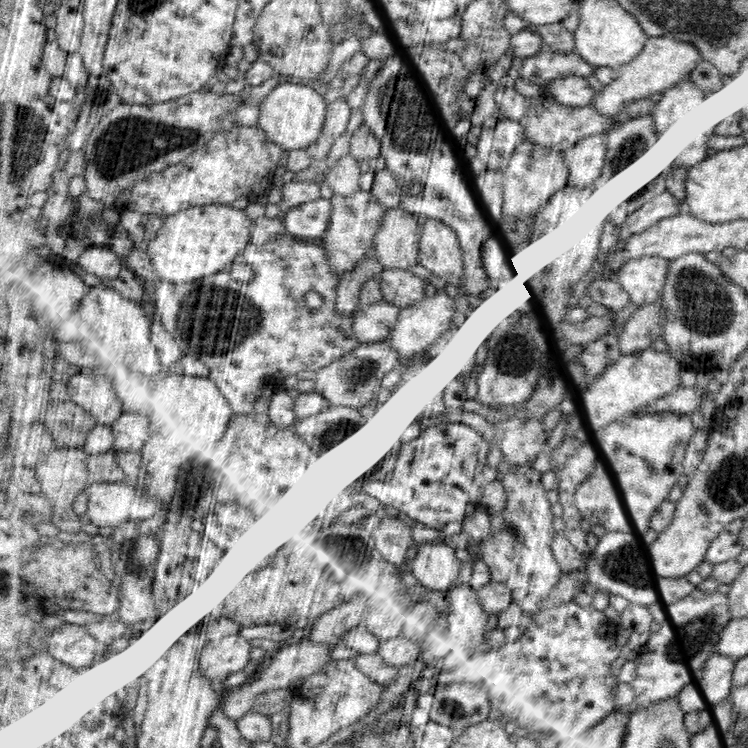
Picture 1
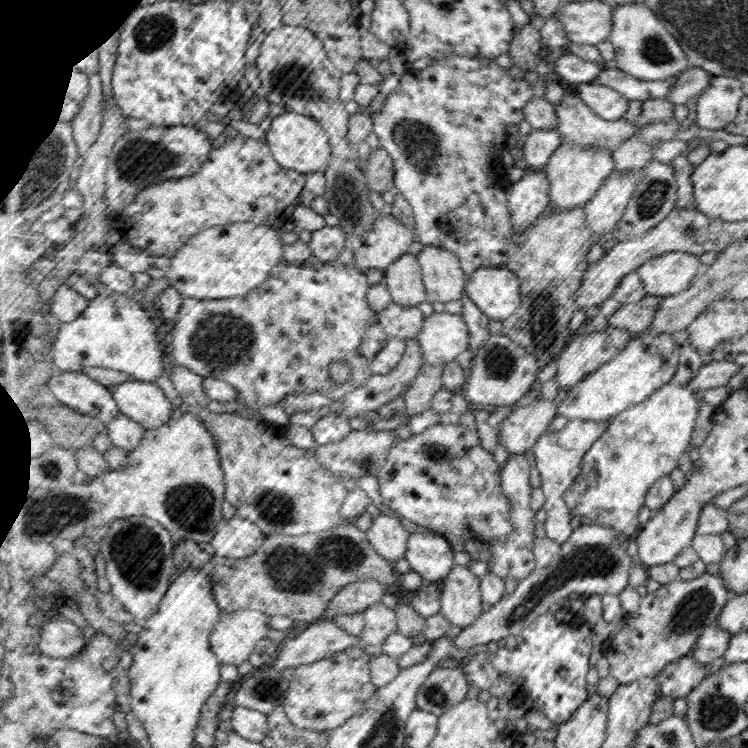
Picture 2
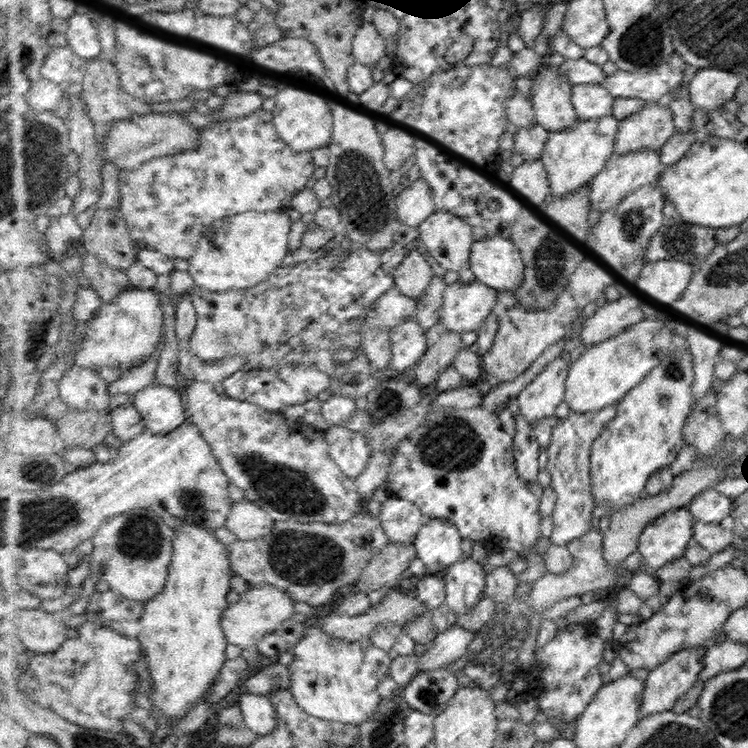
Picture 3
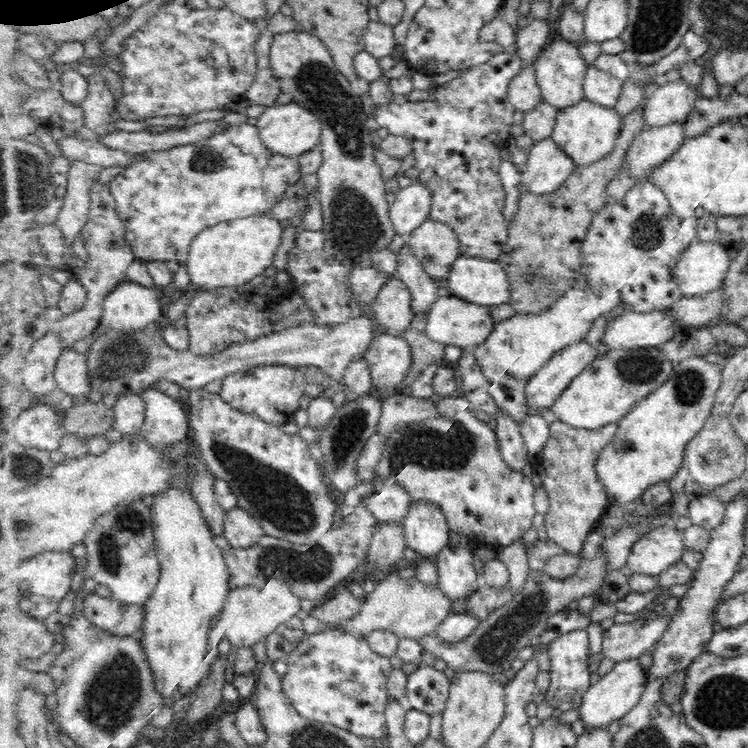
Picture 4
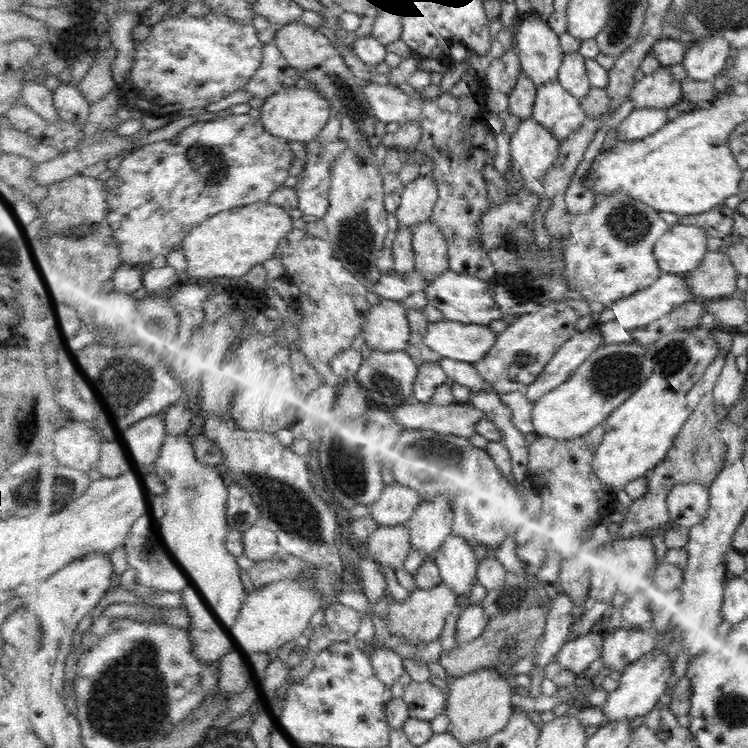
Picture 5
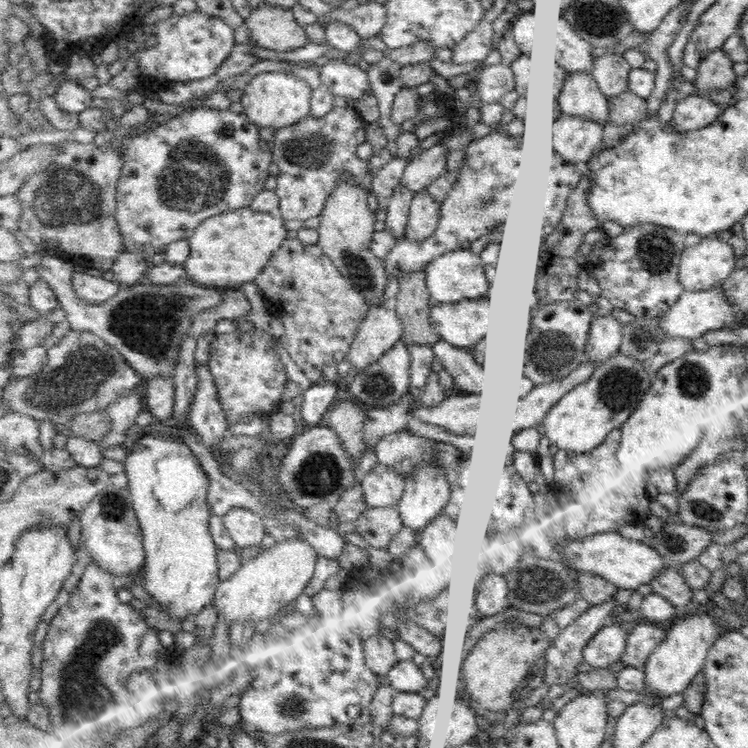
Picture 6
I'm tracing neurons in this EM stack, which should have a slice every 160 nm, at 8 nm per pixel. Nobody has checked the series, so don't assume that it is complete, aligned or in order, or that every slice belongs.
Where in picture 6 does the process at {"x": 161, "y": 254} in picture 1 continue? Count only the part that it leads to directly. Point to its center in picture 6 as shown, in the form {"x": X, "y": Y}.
{"x": 231, "y": 250}

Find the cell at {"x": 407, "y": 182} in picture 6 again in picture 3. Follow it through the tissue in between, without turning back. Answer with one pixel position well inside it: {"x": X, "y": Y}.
{"x": 415, "y": 204}

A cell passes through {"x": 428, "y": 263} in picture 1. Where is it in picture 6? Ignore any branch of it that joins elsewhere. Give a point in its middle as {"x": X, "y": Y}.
{"x": 425, "y": 218}

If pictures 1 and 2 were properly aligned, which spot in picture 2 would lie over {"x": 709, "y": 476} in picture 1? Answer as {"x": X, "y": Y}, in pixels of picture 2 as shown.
{"x": 703, "y": 453}

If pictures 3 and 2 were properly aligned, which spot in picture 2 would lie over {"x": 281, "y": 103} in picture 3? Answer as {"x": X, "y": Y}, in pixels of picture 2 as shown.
{"x": 270, "y": 122}

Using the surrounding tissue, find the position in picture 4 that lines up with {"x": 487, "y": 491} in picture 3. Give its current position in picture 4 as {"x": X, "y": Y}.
{"x": 471, "y": 488}

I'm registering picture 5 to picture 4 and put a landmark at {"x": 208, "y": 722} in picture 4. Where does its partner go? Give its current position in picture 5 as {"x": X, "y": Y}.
{"x": 233, "y": 731}

